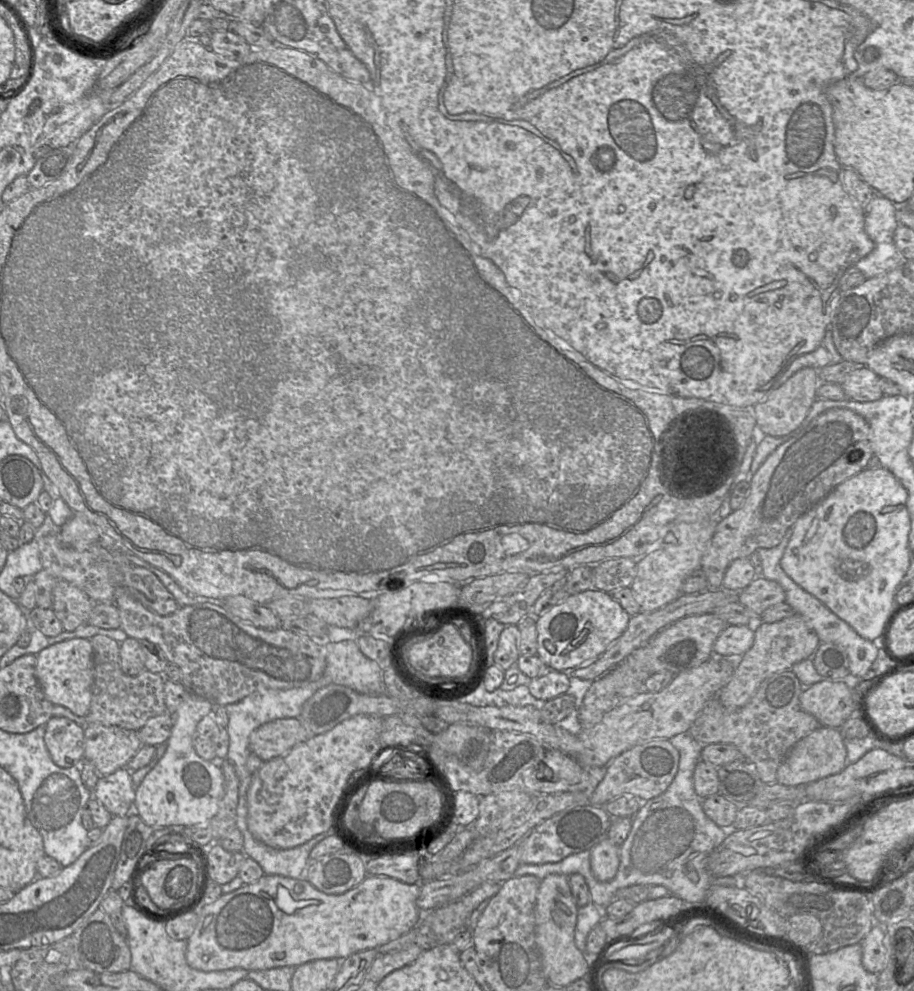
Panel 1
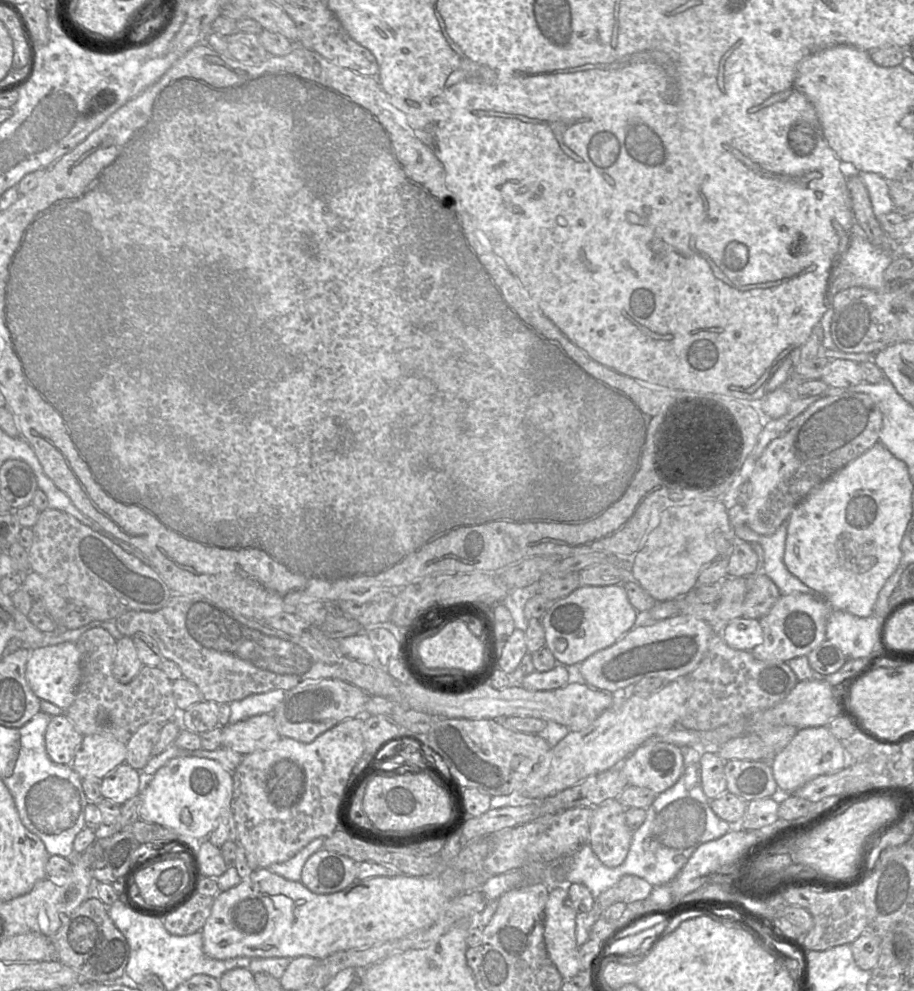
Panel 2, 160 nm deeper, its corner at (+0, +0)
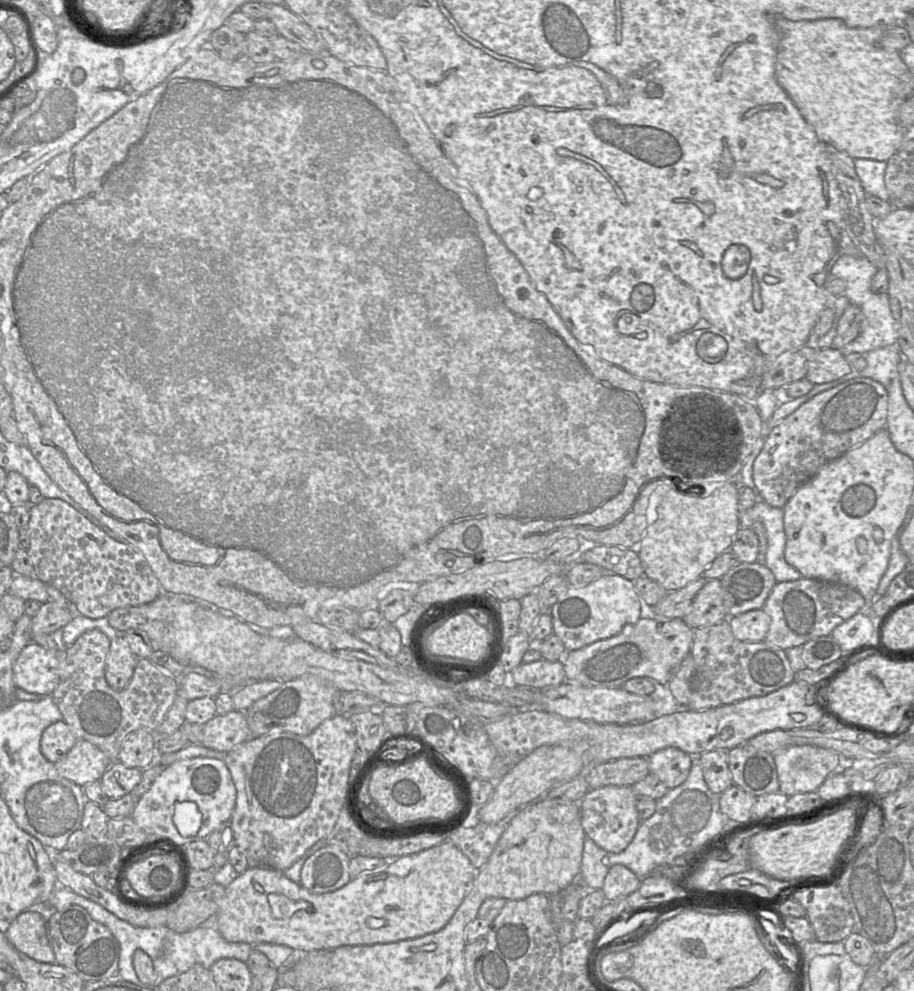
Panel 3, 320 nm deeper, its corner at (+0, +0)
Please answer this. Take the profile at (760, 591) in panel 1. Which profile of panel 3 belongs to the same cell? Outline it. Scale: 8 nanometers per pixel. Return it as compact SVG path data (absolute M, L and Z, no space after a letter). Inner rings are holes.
M709 579L694 598L692 609L683 621L691 629L721 623L728 619L720 579Z

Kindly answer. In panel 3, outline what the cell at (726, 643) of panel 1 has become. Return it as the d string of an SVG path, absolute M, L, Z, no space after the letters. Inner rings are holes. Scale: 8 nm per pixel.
M763 609L750 610L728 619L733 635L742 642L764 641L770 627L770 617Z

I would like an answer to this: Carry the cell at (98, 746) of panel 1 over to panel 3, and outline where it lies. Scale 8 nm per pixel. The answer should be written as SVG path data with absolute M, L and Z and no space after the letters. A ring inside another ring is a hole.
M80 739L62 759L55 763L55 768L65 779L85 787L92 782L100 781L111 764L100 749Z

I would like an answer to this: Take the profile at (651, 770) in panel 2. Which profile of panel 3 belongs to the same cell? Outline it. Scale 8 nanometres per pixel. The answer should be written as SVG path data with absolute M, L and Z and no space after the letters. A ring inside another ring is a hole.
M664 748L648 757L649 774L657 776L671 790L686 781L692 760L691 755L678 748Z

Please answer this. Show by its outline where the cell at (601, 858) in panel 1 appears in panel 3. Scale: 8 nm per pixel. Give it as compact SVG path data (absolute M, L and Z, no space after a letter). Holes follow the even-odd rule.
M607 785L590 789L579 802L581 824L586 836L607 852L622 852L631 843L640 824L636 800L631 786Z

